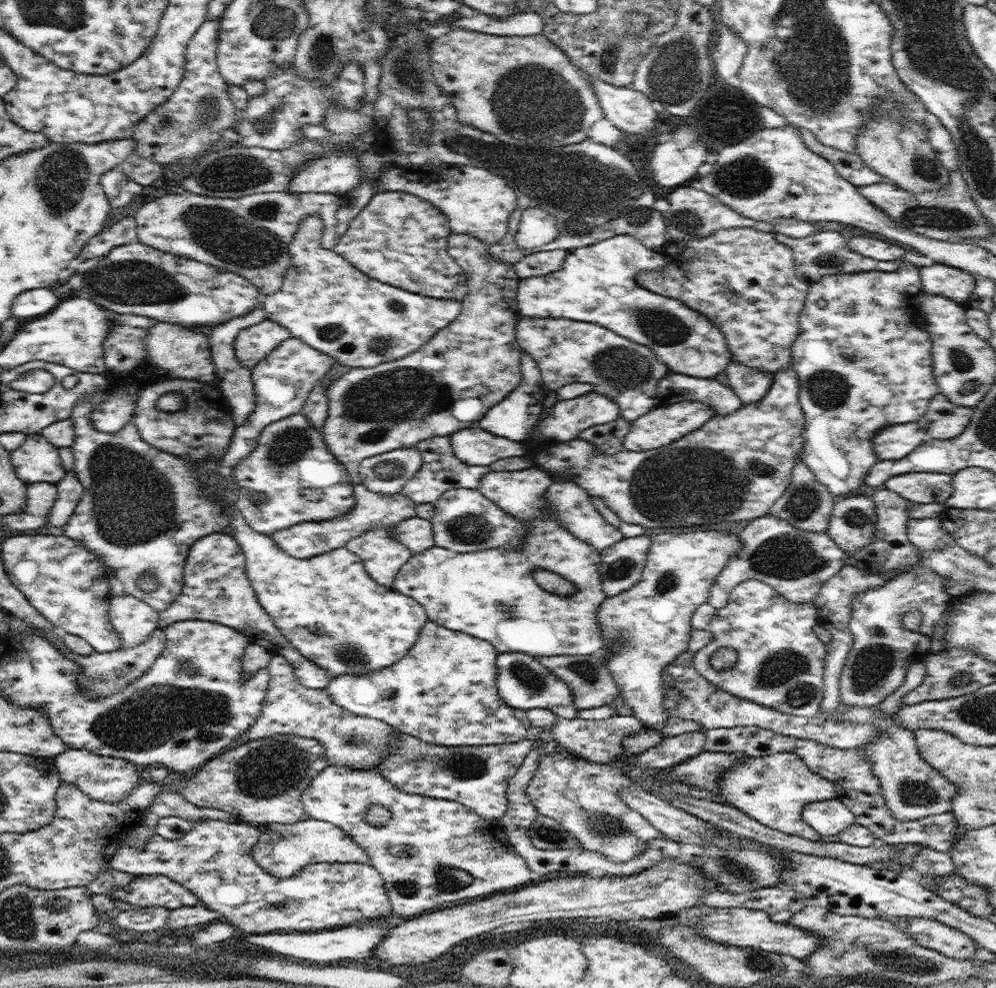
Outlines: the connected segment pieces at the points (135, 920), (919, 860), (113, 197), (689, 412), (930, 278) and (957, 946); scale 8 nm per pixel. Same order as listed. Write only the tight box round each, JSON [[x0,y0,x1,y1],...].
[[115,906,171,933],[911,847,955,892],[101,165,144,209],[623,402,716,452],[919,263,979,306],[907,917,978,959]]

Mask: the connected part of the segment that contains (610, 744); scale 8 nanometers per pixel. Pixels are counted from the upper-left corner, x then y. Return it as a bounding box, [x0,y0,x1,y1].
[551,715,644,764]

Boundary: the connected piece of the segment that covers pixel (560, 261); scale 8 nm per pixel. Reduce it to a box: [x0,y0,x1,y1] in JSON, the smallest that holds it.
[514,249,568,279]

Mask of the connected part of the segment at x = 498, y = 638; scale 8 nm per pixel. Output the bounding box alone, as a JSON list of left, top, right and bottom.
[393,465,607,657]

